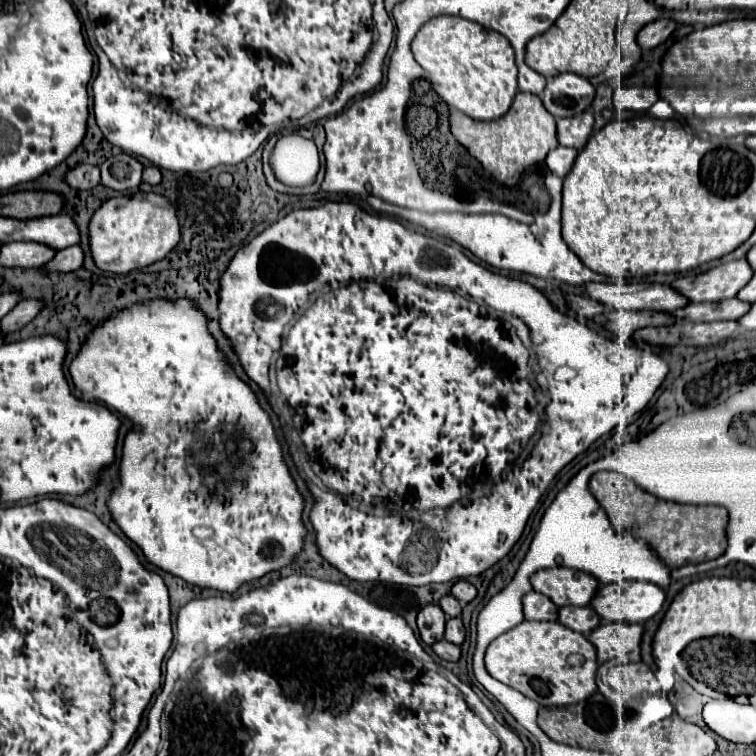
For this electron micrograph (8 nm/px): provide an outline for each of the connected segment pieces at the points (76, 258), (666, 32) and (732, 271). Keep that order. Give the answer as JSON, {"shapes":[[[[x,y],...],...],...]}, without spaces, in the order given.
{"shapes":[[[[72,245],[68,249],[62,249],[54,255],[54,259],[46,265],[50,271],[76,271],[84,263],[84,251],[80,245]]],[[[656,19],[656,21],[652,21],[652,23],[648,23],[648,25],[644,25],[640,29],[638,45],[642,49],[658,47],[672,35],[674,29],[676,29],[676,21],[672,21],[672,19]]],[[[736,259],[724,265],[718,265],[706,273],[700,275],[686,275],[672,283],[676,291],[680,291],[684,297],[688,297],[692,303],[702,301],[722,301],[736,297],[738,291],[748,285],[754,271],[750,269],[748,261]]]]}

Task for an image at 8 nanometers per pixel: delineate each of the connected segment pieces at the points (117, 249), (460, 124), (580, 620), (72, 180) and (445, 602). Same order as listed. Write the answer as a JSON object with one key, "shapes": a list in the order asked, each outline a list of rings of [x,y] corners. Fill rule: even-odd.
{"shapes":[[[[134,193],[108,199],[90,221],[90,249],[96,265],[110,273],[130,273],[162,261],[180,243],[176,207],[158,193]]],[[[518,91],[508,113],[496,121],[472,121],[472,117],[460,113],[458,109],[450,111],[450,129],[458,143],[462,143],[472,157],[476,157],[482,167],[500,183],[516,185],[522,173],[534,165],[544,161],[546,153],[558,147],[556,137],[556,121],[544,109],[538,95],[530,95]]],[[[568,605],[568,607],[562,607],[558,611],[558,621],[578,633],[590,633],[592,629],[596,629],[600,625],[600,617],[598,613],[592,609],[592,607],[574,607],[574,605]]],[[[78,165],[66,173],[66,181],[76,189],[94,189],[100,185],[100,167],[98,165]]],[[[446,595],[440,599],[440,607],[446,613],[446,617],[460,617],[462,615],[462,605],[456,601],[452,595]]]]}

